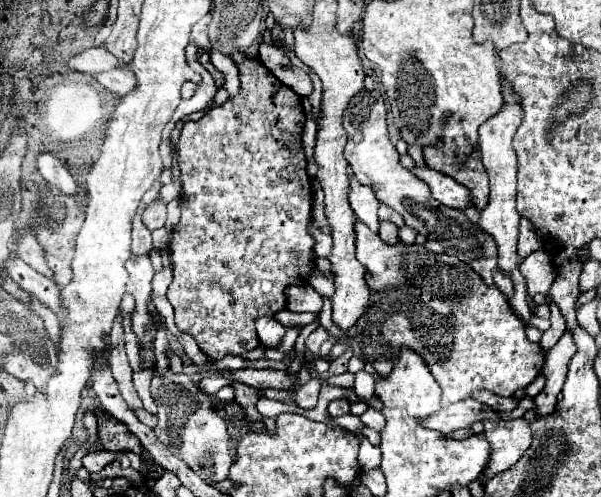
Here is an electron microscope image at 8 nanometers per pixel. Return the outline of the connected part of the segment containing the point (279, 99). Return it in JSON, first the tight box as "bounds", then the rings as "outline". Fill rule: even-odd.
{"bounds":[167,59,315,357],"outline":[[[243,59],[239,67],[239,93],[231,99],[227,99],[223,105],[213,107],[203,119],[199,121],[187,121],[181,129],[181,137],[177,143],[177,161],[181,167],[181,181],[183,181],[183,197],[181,197],[181,219],[173,227],[173,239],[169,245],[169,255],[171,255],[171,265],[173,265],[173,281],[167,289],[167,299],[175,309],[175,325],[181,331],[191,333],[199,347],[209,355],[209,357],[225,357],[225,355],[243,355],[255,347],[259,347],[257,331],[255,331],[255,319],[257,317],[273,317],[273,313],[285,309],[287,299],[283,295],[283,289],[287,285],[305,285],[309,281],[311,271],[315,269],[313,261],[313,239],[307,233],[307,227],[311,225],[311,183],[309,175],[305,171],[307,159],[303,153],[301,145],[301,133],[303,133],[303,123],[305,123],[305,113],[301,105],[301,97],[295,95],[287,85],[279,83],[267,67],[259,59]]]}

